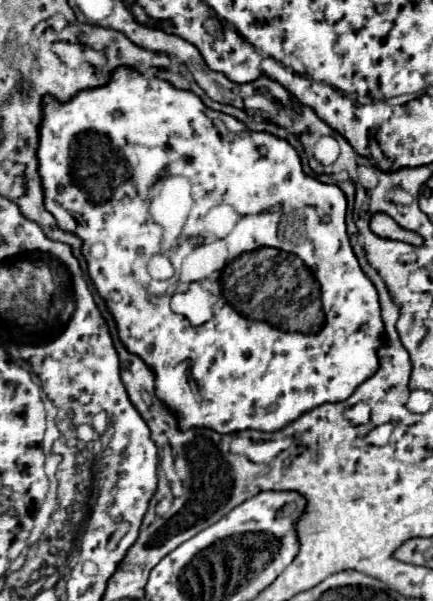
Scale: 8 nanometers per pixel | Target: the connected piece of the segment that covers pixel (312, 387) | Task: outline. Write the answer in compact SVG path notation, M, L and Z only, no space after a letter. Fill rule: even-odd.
M118 68L116 72L112 72L112 80L104 86L104 88L92 88L92 90L88 90L88 92L78 92L70 102L64 102L64 104L60 104L56 98L52 98L52 96L44 96L44 124L40 126L40 150L38 150L38 158L40 158L40 168L38 168L38 172L40 172L40 176L42 176L42 186L44 186L44 204L46 204L46 208L54 214L54 218L56 218L56 222L58 222L58 226L60 228L64 228L66 232L74 232L74 234L78 234L82 240L84 240L84 258L86 258L86 262L88 262L88 274L90 274L90 278L92 278L92 282L94 282L94 286L96 286L96 290L98 290L98 294L106 300L106 304L108 304L108 308L110 308L110 312L114 314L114 318L116 318L116 324L118 324L118 334L120 334L120 340L122 340L122 344L132 352L132 354L138 354L148 366L152 366L154 368L154 374L156 374L156 394L158 394L158 398L164 402L164 404L168 404L176 414L178 414L178 424L180 424L180 428L194 428L194 426L204 426L204 428L212 428L212 430L216 430L216 432L220 432L220 434L234 434L234 432L240 432L240 430L246 430L246 428L254 428L254 430L262 430L262 432L274 432L274 430L280 430L280 428L284 428L286 424L290 424L290 422L294 422L300 414L304 414L304 412L308 412L308 410L312 410L312 408L316 408L316 406L320 406L320 404L326 404L326 402L342 402L342 400L346 400L348 396L352 396L352 392L364 382L364 380L368 380L370 376L374 376L374 372L380 368L380 358L378 358L378 348L382 348L382 346L386 346L386 336L384 336L384 322L382 322L382 316L380 316L380 302L378 302L378 292L376 292L376 288L374 288L374 284L368 280L368 276L362 272L362 268L360 268L360 264L358 264L358 258L356 258L356 254L354 254L354 250L352 250L352 246L350 246L350 240L348 240L348 234L346 234L346 196L344 196L344 192L338 188L338 186L334 186L334 184L322 184L322 182L318 182L316 178L312 178L312 176L306 176L304 174L304 170L302 170L302 164L300 164L300 158L298 158L298 154L296 154L296 150L286 142L286 140L280 140L280 138L276 138L276 136L272 136L272 134L266 134L266 132L252 132L252 130L248 130L240 120L236 120L234 116L228 116L228 114L222 114L222 112L216 112L216 110L210 110L210 108L206 108L204 104L202 104L202 100L196 96L196 94L192 94L192 92L188 92L188 90L178 90L178 88L174 88L172 84L168 84L166 80L160 80L160 78L144 78L142 74L138 74L138 72L132 72L132 68ZM220 202L226 202L226 204L232 204L234 208L236 208L236 212L238 212L238 216L240 216L240 220L238 220L238 224L236 224L236 228L226 236L226 244L228 244L228 252L230 252L230 260L228 260L228 264L232 262L232 258L236 258L236 256L240 256L242 252L250 252L250 250L256 250L256 248L262 248L262 246L272 246L272 248L278 248L278 250L284 250L284 252L292 252L292 254L296 254L296 256L300 256L302 260L304 260L304 264L308 266L308 270L316 276L316 280L320 282L320 290L322 290L322 304L324 304L324 312L326 312L326 326L324 326L324 330L322 332L318 332L318 334L314 334L314 336L308 336L308 334L292 334L292 332L278 332L276 328L272 328L270 324L266 324L266 322L256 322L256 320L248 320L248 318L244 318L244 316L240 316L238 312L234 312L222 298L214 304L214 310L212 310L212 320L208 320L208 322L204 322L202 326L192 326L190 322L188 322L188 318L184 318L182 314L174 314L172 312L172 308L170 308L170 298L174 296L174 294L178 294L178 292L186 292L188 290L188 286L190 286L190 282L178 282L178 284L166 284L166 282L158 282L158 280L152 280L150 278L150 274L148 274L148 263L152 256L157 255L158 253L162 253L164 250L174 250L177 242L180 241L182 244L186 244L186 240L190 240L190 238L204 238L206 234L204 234L204 230L202 230L202 216L204 216L204 212L208 210L208 208L212 208L212 206L216 206L216 204L220 204ZM74 214L82 214L82 218L86 220L86 222L82 222L82 220L76 220L76 216ZM158 236L160 236L160 242L156 242L156 244L160 244L158 248L162 250L162 252L158 252L156 250L156 244L154 244L154 240L158 240ZM94 244L100 244L100 258L96 258L94 256L94 252L92 252L92 246Z

